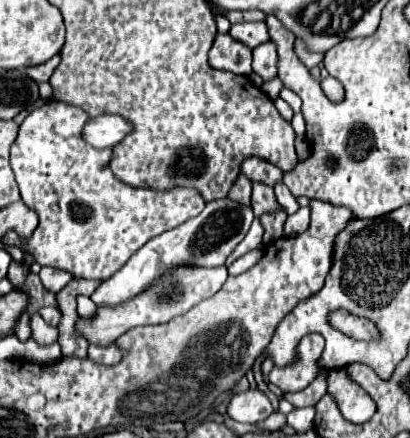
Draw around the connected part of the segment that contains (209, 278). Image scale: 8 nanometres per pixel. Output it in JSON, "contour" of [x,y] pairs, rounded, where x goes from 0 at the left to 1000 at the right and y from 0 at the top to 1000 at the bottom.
{"contour":[[[549,607],[524,612],[524,616],[476,616],[476,612],[417,616],[417,626],[407,626],[407,635],[393,635],[363,662],[339,671],[339,680],[329,680],[329,689],[310,689],[310,699],[290,699],[290,708],[237,703],[237,721],[222,731],[193,726],[193,753],[202,753],[202,767],[212,767],[217,781],[241,781],[246,790],[251,785],[261,790],[261,781],[285,776],[295,763],[305,763],[310,753],[320,753],[329,744],[398,740],[398,735],[417,731],[422,721],[451,717],[490,685],[524,676],[539,662],[549,635],[554,635]]]}

